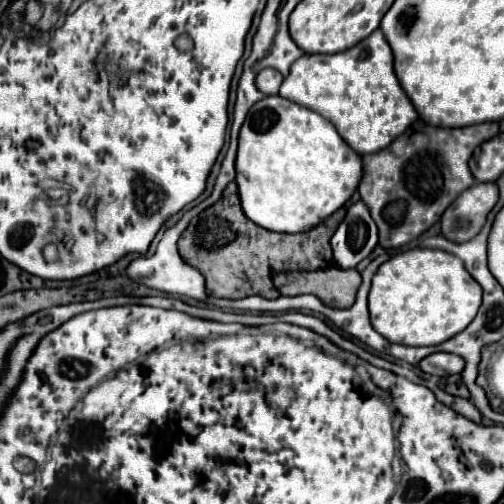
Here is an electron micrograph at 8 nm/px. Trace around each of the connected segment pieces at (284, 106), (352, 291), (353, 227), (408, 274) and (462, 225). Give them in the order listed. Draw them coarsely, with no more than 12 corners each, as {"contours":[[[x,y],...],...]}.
{"contours":[[[282,96],[240,130],[244,214],[304,232],[354,194],[362,160]],[[358,270],[282,272],[282,296],[314,294],[326,306],[350,308]],[[362,200],[332,236],[340,268],[356,268],[378,244]],[[416,248],[368,294],[386,340],[436,346],[474,320],[482,288],[460,258]],[[474,184],[442,214],[442,236],[472,240],[498,202],[498,186]]]}

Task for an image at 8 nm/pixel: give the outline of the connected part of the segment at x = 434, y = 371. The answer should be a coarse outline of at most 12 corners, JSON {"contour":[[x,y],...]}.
{"contour":[[430,354],[420,370],[432,376],[460,374],[464,360],[456,354]]}

